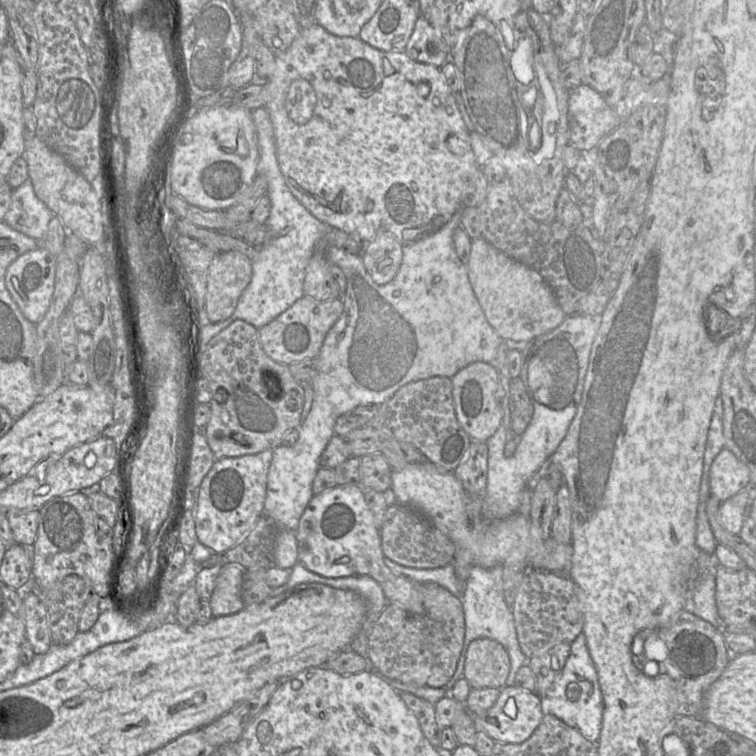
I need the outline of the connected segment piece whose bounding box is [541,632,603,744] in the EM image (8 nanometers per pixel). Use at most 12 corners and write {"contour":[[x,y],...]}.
{"contour":[[582,632],[541,700],[596,744],[603,698]]}

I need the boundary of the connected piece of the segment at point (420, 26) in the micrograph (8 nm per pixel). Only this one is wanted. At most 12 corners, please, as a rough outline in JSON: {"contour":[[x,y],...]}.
{"contour":[[420,15],[404,50],[415,61],[442,68],[450,49]]}

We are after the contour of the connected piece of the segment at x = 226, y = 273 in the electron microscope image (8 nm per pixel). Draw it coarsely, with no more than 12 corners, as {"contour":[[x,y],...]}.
{"contour":[[238,251],[216,253],[207,274],[211,323],[229,318],[252,277]]}

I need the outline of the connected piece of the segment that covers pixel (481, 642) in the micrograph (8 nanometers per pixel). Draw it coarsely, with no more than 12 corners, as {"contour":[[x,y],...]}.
{"contour":[[499,642],[468,645],[463,677],[471,688],[506,686],[509,655]]}

